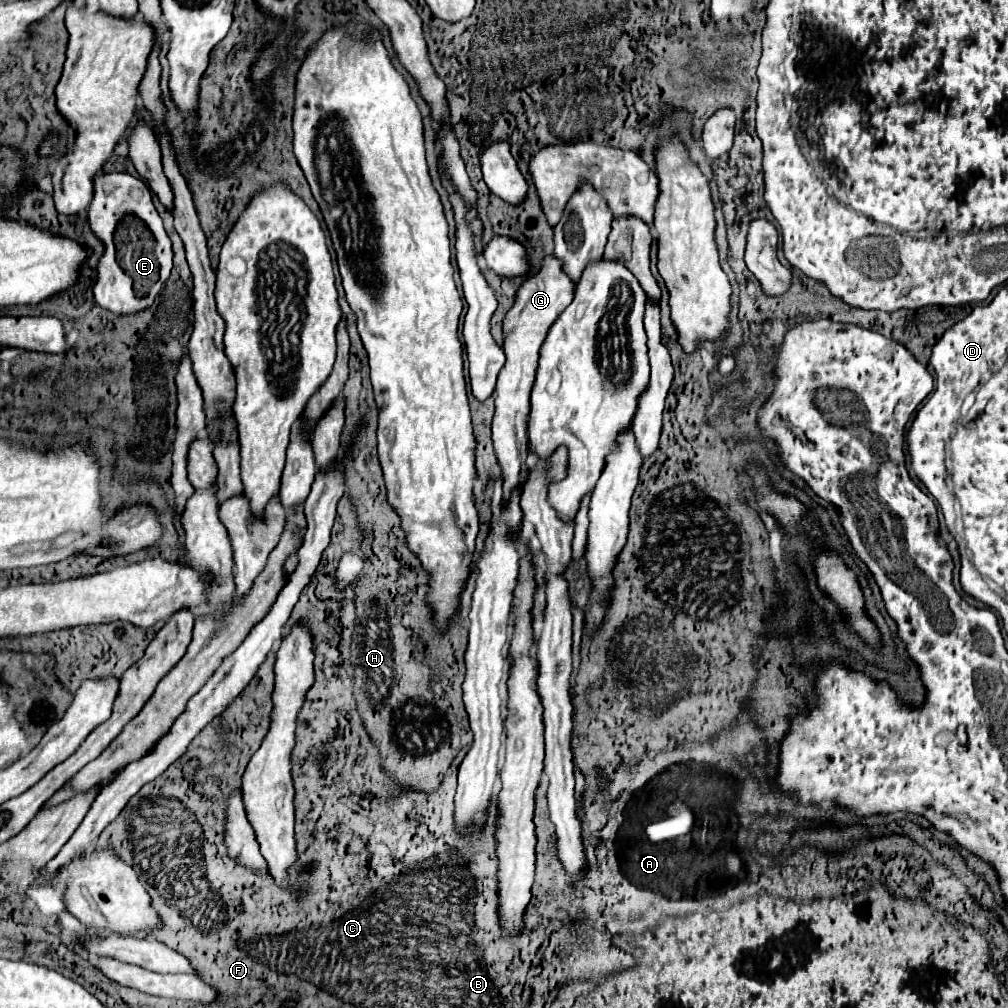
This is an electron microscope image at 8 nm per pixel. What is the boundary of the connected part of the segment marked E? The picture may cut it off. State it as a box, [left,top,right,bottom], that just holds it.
[87,172,171,316]

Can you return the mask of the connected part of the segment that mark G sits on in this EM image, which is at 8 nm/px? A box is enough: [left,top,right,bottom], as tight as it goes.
[493,256,575,502]

